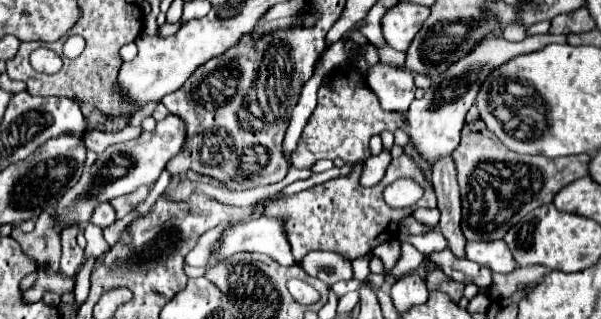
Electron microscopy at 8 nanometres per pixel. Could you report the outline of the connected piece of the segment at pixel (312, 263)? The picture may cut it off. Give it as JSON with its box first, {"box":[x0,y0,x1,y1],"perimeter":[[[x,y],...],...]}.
{"box":[299,250,353,286],"perimeter":[[[313,250],[309,252],[299,266],[313,278],[323,280],[327,286],[333,286],[339,280],[351,280],[353,270],[351,262],[345,260],[341,254],[325,252],[325,250]]]}

